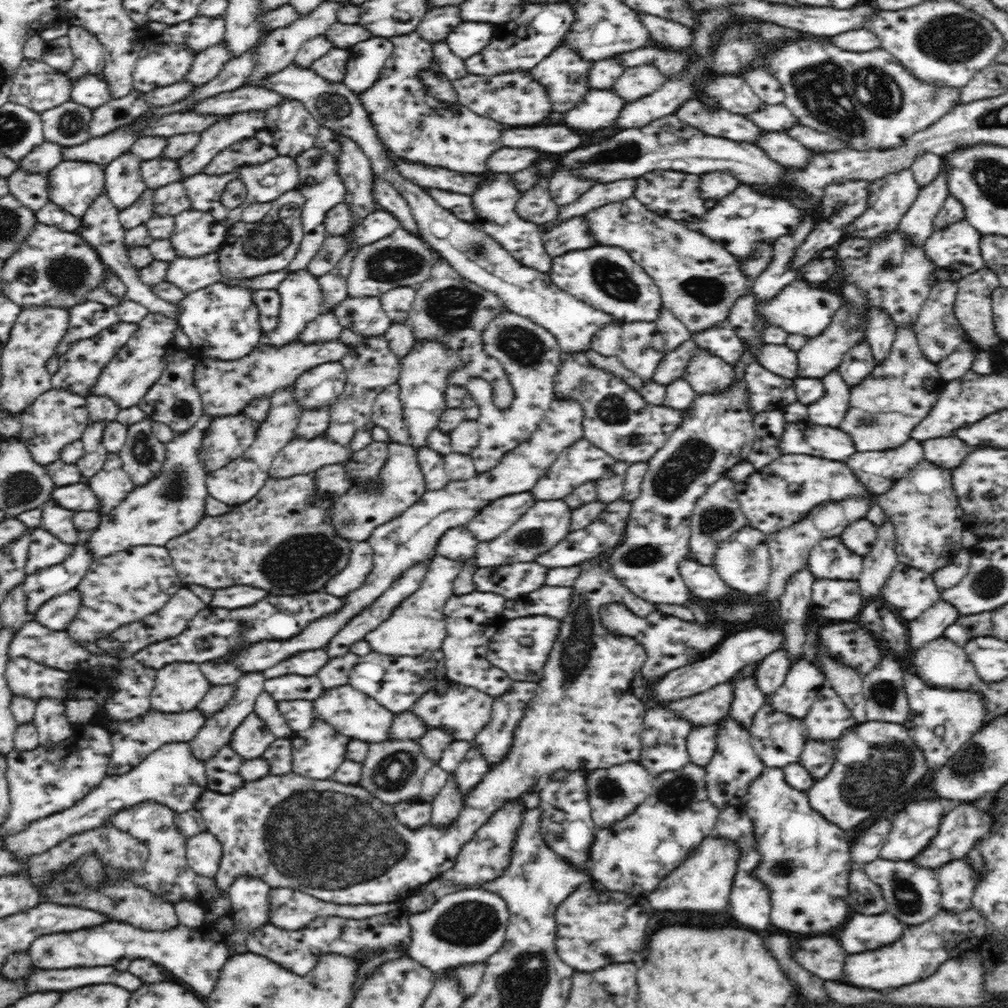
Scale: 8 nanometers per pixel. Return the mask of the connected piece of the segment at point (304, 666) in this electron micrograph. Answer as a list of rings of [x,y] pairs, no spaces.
[[[325,649],[308,650],[294,654],[292,658],[276,664],[262,672],[267,679],[278,678],[284,675],[300,674],[300,676],[314,676],[318,670],[328,662]]]

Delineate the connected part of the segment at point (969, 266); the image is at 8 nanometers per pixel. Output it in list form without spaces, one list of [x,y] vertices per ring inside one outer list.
[[[965,219],[936,230],[930,235],[924,246],[924,253],[935,266],[933,273],[937,282],[944,282],[946,279],[957,282],[960,278],[964,278],[964,276],[968,276],[968,274],[985,266],[982,253],[980,253],[981,236],[981,232],[978,232]]]

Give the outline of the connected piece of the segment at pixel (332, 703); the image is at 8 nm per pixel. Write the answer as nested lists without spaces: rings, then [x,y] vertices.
[[[338,686],[332,690],[324,690],[324,694],[320,694],[314,700],[314,712],[316,718],[324,720],[324,723],[332,726],[332,729],[352,740],[359,740],[366,743],[377,743],[388,740],[390,728],[392,728],[393,716],[395,713],[384,708],[377,700],[361,693],[353,686]]]

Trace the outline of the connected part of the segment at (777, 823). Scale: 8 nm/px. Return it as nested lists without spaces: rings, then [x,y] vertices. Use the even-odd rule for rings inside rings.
[[[765,766],[761,770],[761,773],[749,784],[748,792],[741,798],[738,807],[740,811],[746,813],[746,815],[752,819],[752,825],[754,825],[754,837],[756,837],[756,847],[758,847],[758,853],[760,853],[760,864],[758,868],[754,869],[752,875],[758,877],[758,879],[766,885],[766,889],[770,891],[770,902],[772,902],[772,910],[770,910],[769,914],[770,924],[772,924],[774,928],[780,928],[780,930],[802,932],[802,934],[810,934],[810,932],[830,932],[830,930],[840,928],[840,926],[846,922],[846,918],[848,918],[848,906],[846,906],[846,902],[844,902],[844,898],[848,896],[848,888],[846,888],[846,886],[848,886],[848,874],[850,874],[852,868],[856,868],[856,866],[852,866],[852,858],[850,858],[850,854],[848,854],[850,843],[846,840],[848,832],[832,824],[826,817],[816,812],[816,810],[810,806],[807,793],[788,785],[784,778],[783,769],[776,767]]]

